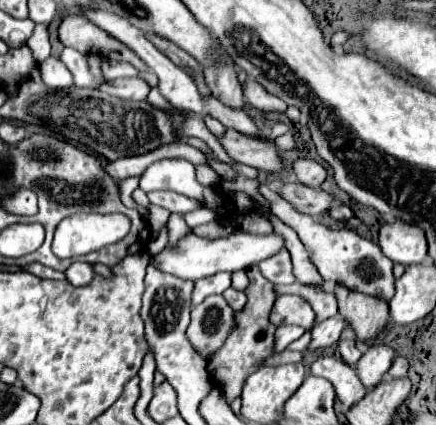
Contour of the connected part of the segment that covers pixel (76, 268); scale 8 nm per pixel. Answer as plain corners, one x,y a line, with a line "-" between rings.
71,263
71,267
65,271
65,279
71,285
87,285
93,279
93,267
87,263

